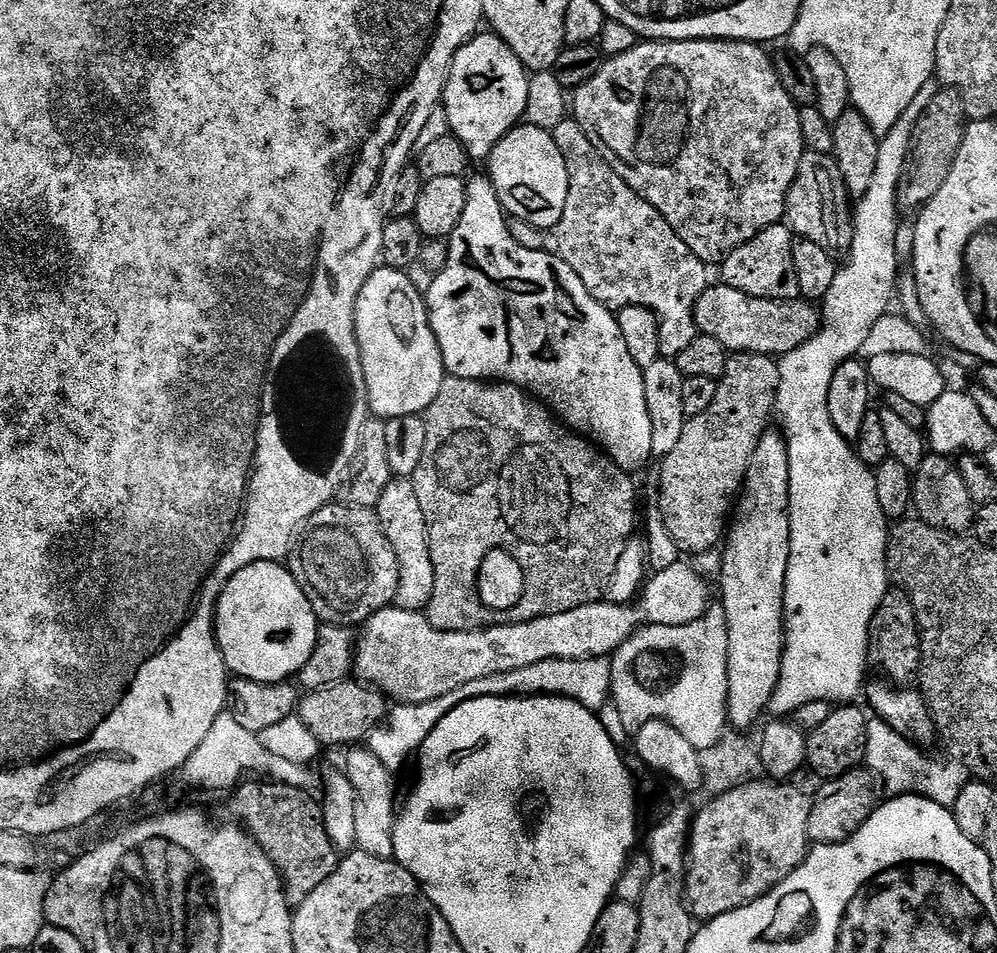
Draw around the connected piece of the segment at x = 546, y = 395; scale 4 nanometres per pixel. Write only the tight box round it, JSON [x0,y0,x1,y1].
[426,174,654,474]

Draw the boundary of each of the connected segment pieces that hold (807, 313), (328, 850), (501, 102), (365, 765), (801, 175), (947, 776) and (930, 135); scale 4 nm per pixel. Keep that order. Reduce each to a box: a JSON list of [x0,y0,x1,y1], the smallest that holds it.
[[696,282,821,358],[228,782,338,902],[442,35,530,162],[346,746,398,860],[787,151,854,254],[864,718,969,810],[897,90,965,210]]

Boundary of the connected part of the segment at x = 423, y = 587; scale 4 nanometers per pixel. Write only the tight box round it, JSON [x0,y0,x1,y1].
[374,478,434,613]

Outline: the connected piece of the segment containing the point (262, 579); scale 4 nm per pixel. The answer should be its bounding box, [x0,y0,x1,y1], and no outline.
[216,560,318,684]

